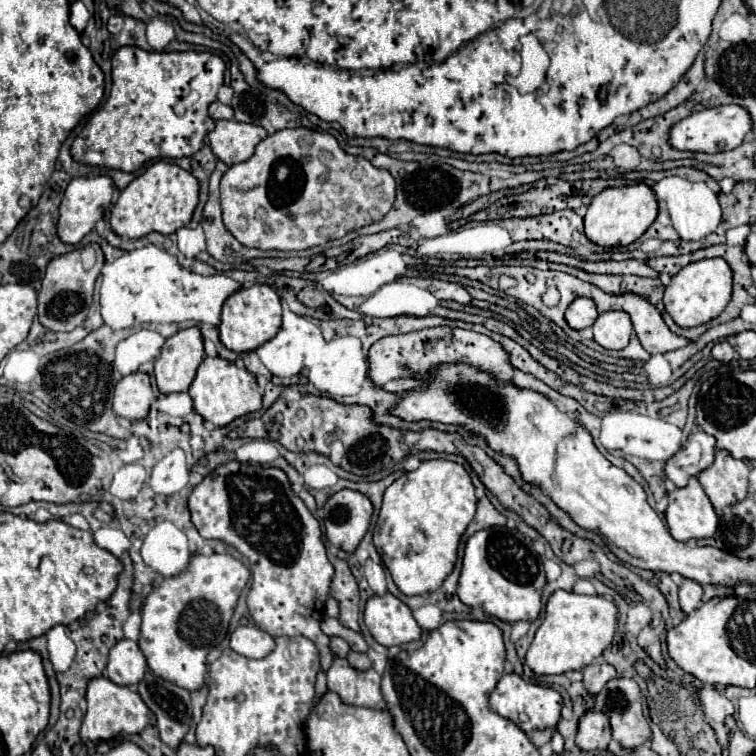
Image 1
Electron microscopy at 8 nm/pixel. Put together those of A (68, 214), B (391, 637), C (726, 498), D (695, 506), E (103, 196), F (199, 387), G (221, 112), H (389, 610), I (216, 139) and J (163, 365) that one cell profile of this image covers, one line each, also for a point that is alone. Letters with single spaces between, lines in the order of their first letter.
A E
B H
C
D
F
G
I
J

